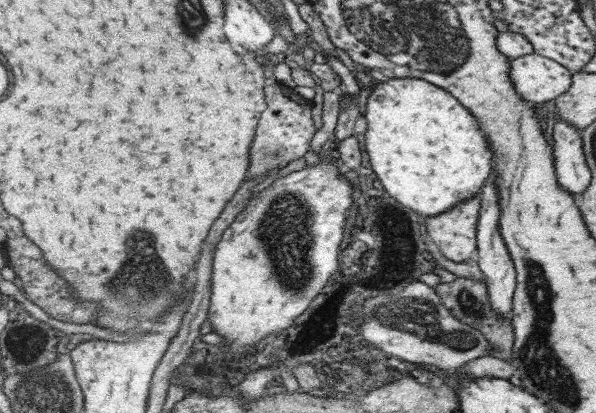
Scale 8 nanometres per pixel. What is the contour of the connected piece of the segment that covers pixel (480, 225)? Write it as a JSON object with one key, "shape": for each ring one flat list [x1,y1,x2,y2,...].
{"shape":[[496,182,485,184,479,194,480,207,478,210,478,219,476,222,476,250,474,258,478,264,479,270,483,273,486,286,487,301,491,311,497,315,508,317,511,311,512,294,516,285,516,272,510,255,502,238,498,234,498,218,500,213,497,202]]}

